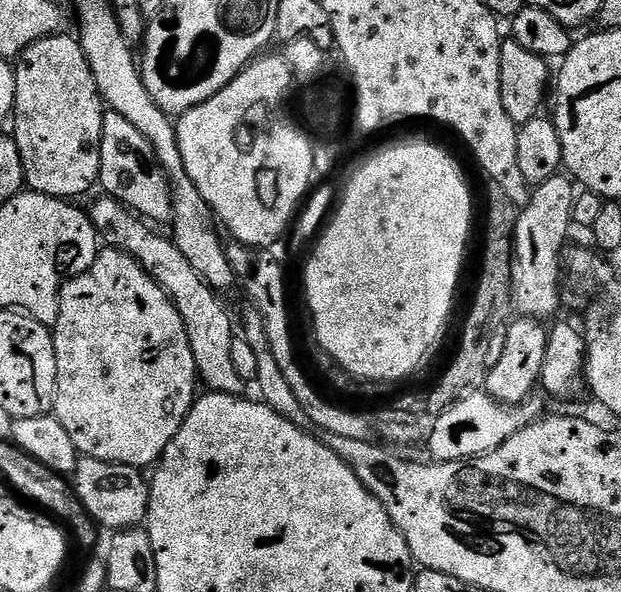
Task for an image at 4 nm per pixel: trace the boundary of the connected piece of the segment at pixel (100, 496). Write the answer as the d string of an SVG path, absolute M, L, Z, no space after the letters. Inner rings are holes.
M81 456L74 474L74 493L97 526L111 531L132 531L145 524L148 515L149 482L139 469L110 465L93 457Z

